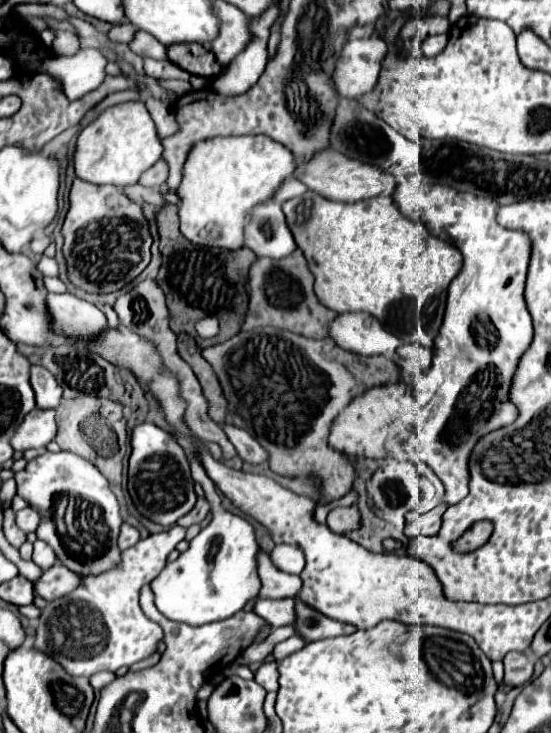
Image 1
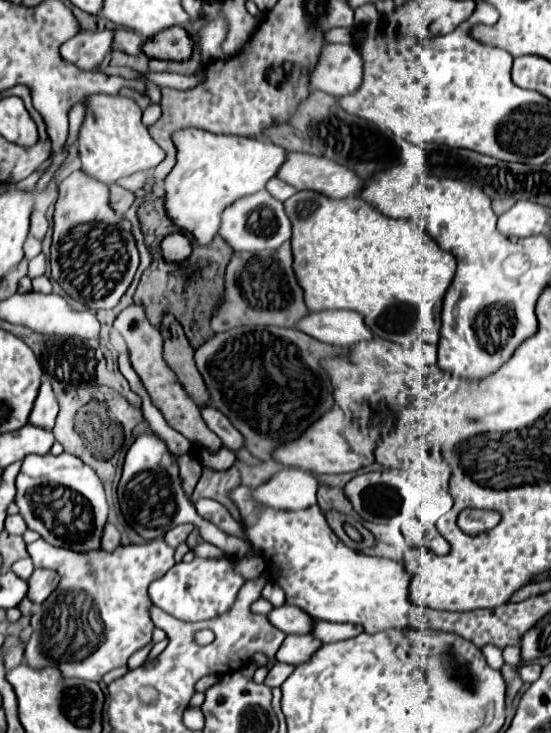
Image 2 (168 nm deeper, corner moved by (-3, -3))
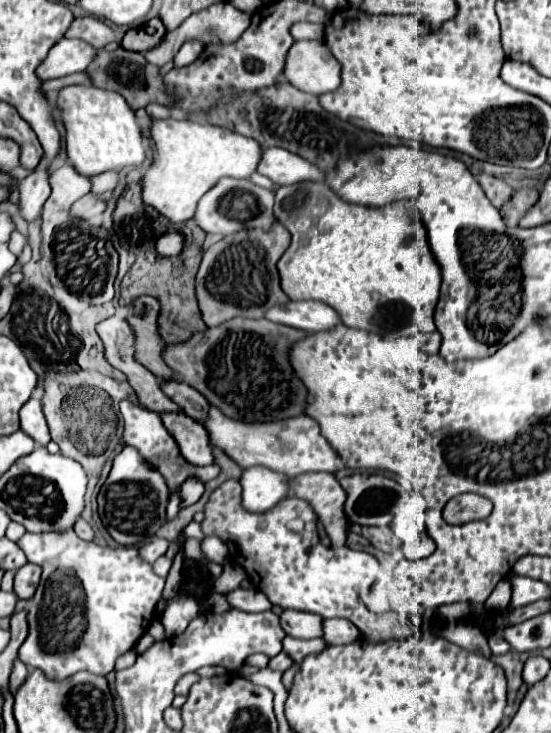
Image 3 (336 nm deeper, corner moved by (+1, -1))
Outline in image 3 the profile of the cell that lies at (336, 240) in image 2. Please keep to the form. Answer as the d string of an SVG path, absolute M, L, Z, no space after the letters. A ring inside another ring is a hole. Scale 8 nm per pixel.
M295 182L291 186L283 186L275 192L275 206L273 206L275 218L291 232L291 244L285 250L285 254L281 256L281 260L277 262L277 270L281 276L281 286L283 292L289 296L289 300L319 300L325 302L327 306L331 306L341 322L345 326L351 328L361 328L367 332L377 332L377 334L399 334L399 336L413 336L417 332L433 332L435 324L433 324L433 310L437 306L439 300L439 288L441 288L441 268L437 266L431 250L429 250L429 242L427 242L427 232L423 228L423 224L419 220L415 222L379 222L379 208L367 208L367 206L359 206L359 204L351 204L341 200L325 182Z

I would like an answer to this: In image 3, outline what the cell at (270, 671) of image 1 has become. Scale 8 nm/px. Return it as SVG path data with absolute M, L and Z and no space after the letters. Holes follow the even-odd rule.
M279 652L277 656L273 656L273 658L269 660L269 668L273 668L273 670L281 670L281 672L285 672L291 664L293 664L293 660L291 660L285 652Z

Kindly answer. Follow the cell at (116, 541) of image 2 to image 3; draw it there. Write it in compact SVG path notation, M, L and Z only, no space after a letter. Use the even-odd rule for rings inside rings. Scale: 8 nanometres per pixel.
M81 518L79 522L75 522L75 526L73 526L73 532L81 538L81 540L91 540L93 536L95 536L95 532L93 532L93 528Z

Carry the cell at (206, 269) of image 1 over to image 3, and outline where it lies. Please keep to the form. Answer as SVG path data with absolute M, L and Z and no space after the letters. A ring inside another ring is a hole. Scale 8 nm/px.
M129 182L121 198L117 200L117 208L113 212L113 230L119 236L121 230L121 246L127 248L129 252L135 254L135 262L127 270L125 278L121 280L121 296L119 304L127 306L141 294L149 294L159 300L161 312L159 312L159 334L165 344L169 342L181 342L187 340L191 334L207 328L201 312L197 308L195 300L195 274L201 264L201 244L205 238L205 232L191 220L191 222L181 222L173 224L167 218L163 218L155 208L143 206L141 200L141 190L137 184ZM167 232L179 232L185 236L185 248L181 250L179 256L163 258L155 254L155 242Z

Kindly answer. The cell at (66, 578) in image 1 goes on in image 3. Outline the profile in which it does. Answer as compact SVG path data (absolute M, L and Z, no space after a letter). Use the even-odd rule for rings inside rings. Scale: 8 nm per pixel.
M25 564L15 572L15 594L23 600L29 600L35 594L35 588L39 584L41 570L35 564Z

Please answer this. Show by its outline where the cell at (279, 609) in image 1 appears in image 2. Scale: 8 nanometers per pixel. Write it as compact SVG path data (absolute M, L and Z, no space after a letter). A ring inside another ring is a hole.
M291 604L273 608L267 614L267 618L275 628L283 630L285 634L309 634L311 626L313 626L313 618L307 612L303 612L301 608L291 606Z

